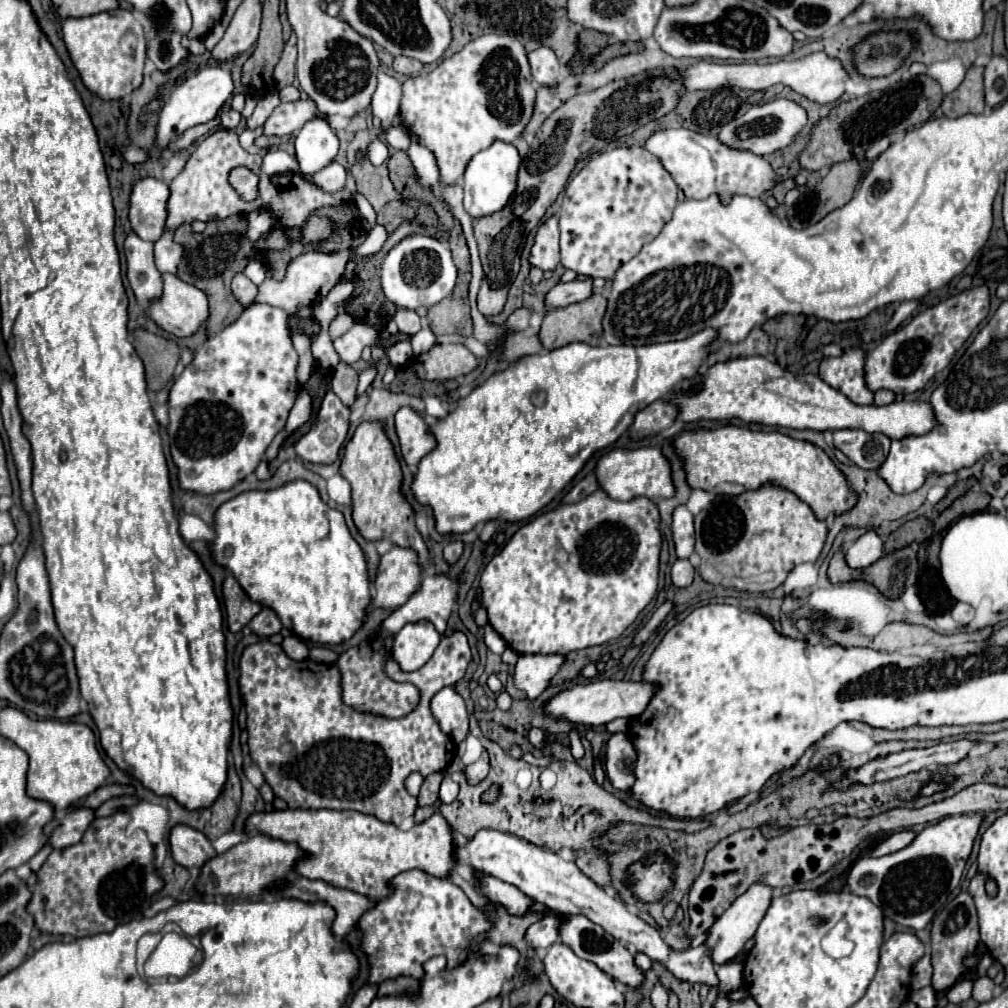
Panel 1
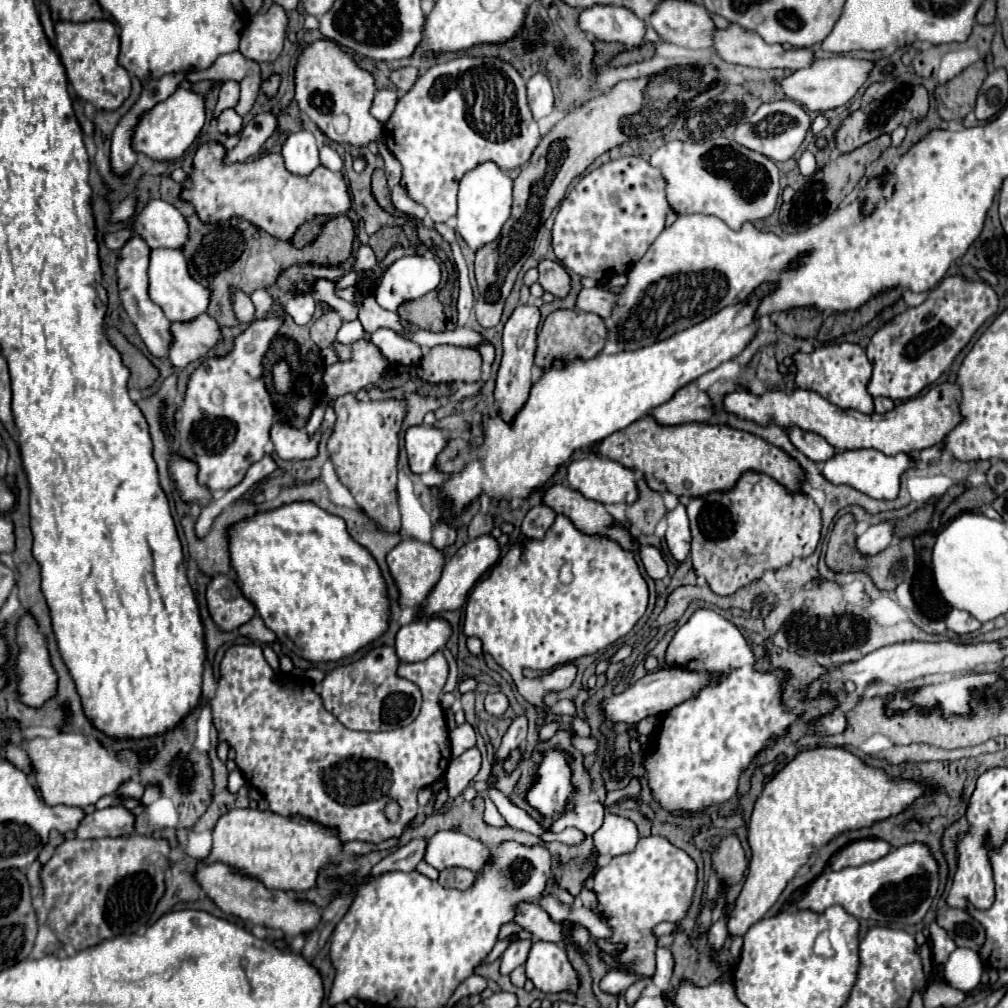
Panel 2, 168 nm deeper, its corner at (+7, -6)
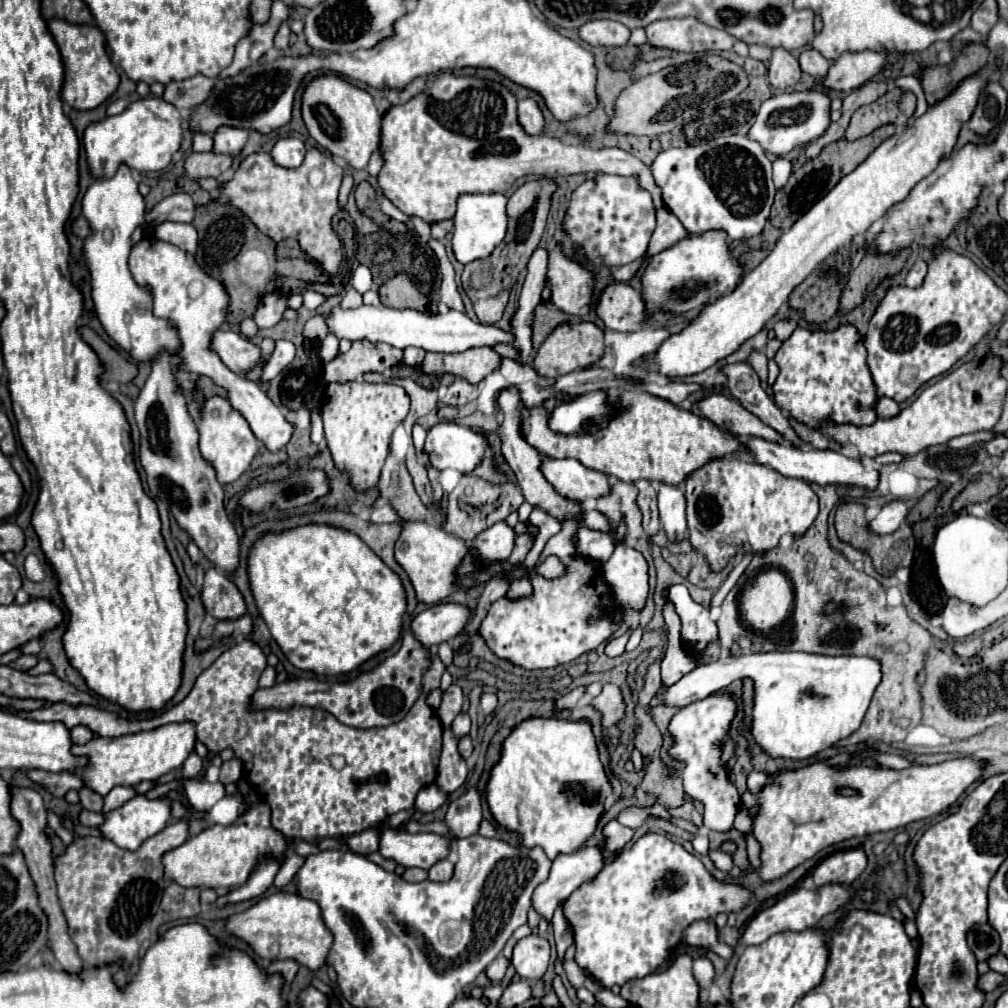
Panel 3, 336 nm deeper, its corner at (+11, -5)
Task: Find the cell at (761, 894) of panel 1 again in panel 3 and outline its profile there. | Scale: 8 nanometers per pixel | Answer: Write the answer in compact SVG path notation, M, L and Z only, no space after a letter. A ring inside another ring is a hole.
M956 758L934 766L910 766L904 770L892 770L884 766L880 766L880 770L868 770L868 766L852 766L852 770L840 770L840 766L826 764L824 760L816 760L802 768L778 770L768 776L768 782L758 792L748 790L740 798L742 806L746 806L748 810L758 810L754 818L754 838L760 842L760 878L764 882L784 878L796 866L814 858L820 850L842 840L902 828L914 820L924 820L934 814L940 814L942 810L952 806L980 774L982 764L974 758ZM840 786L856 786L856 794L836 794Z

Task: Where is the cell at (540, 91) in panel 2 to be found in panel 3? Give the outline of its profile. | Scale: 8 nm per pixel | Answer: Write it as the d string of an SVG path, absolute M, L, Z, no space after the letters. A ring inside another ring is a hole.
M524 98L518 102L518 120L528 134L540 134L544 128L542 108L532 98Z

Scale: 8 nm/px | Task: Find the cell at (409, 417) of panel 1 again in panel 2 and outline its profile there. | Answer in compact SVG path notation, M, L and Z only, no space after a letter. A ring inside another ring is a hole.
M410 427L406 431L406 451L412 473L428 473L436 467L438 455L446 449L450 437L438 427Z

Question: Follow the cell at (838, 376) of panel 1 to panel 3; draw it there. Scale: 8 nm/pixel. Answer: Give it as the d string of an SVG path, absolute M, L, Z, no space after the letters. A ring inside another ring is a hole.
M842 326L834 332L796 328L792 336L786 342L782 342L774 360L780 366L780 374L774 382L774 402L796 420L812 428L818 428L818 422L822 418L830 418L838 424L858 424L858 426L872 424L878 418L874 412L876 390L866 364L866 348L854 326Z

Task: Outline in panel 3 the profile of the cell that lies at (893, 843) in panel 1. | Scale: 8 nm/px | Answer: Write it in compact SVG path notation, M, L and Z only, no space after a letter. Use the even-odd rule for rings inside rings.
M850 848L850 850L840 850L830 854L816 866L812 878L816 876L816 886L824 886L828 882L840 882L840 884L850 884L854 882L862 870L868 864L868 856L862 848Z

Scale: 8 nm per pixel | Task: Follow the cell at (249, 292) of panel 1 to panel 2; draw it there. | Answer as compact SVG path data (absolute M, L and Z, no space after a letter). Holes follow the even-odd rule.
M234 291L232 297L234 297L234 313L236 313L238 321L244 325L250 325L254 321L254 305L252 305L250 297L242 291Z

